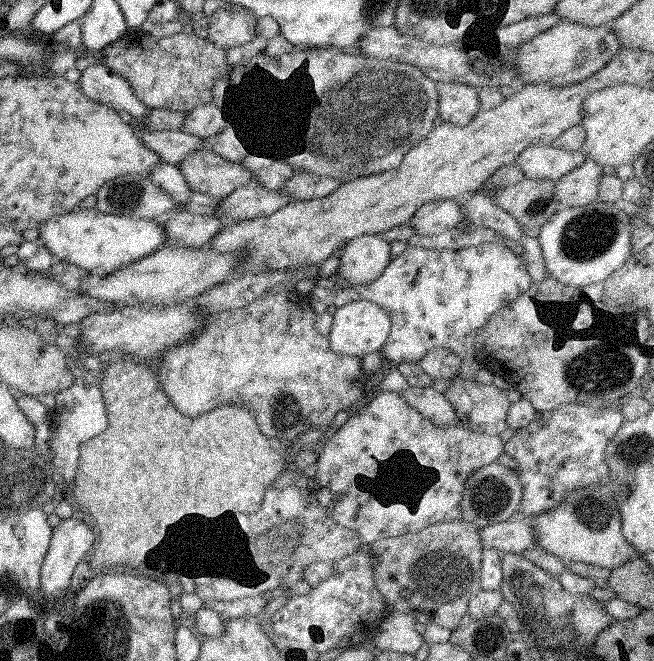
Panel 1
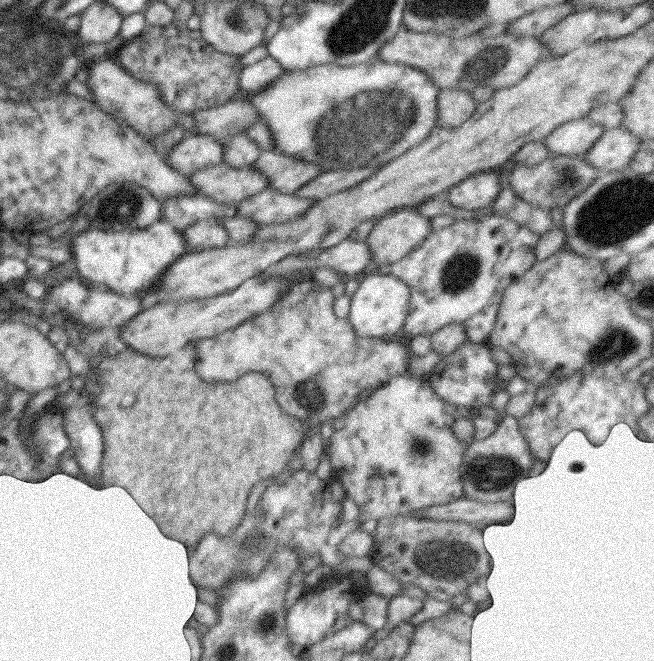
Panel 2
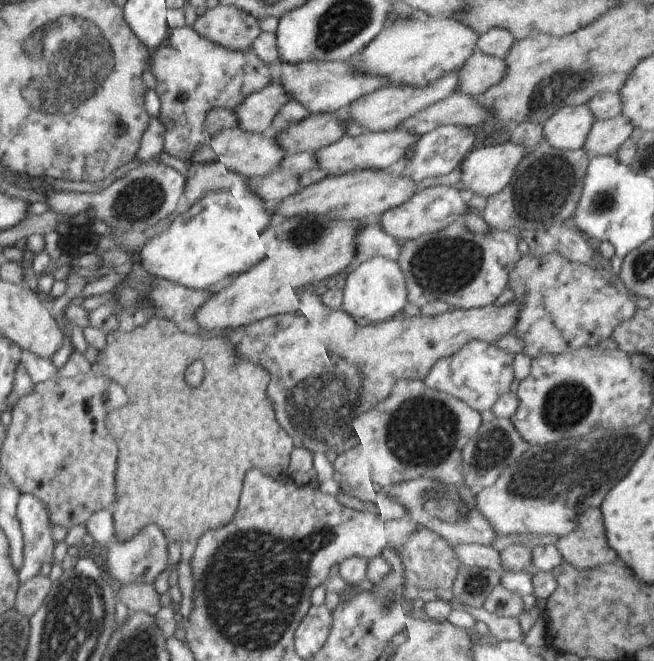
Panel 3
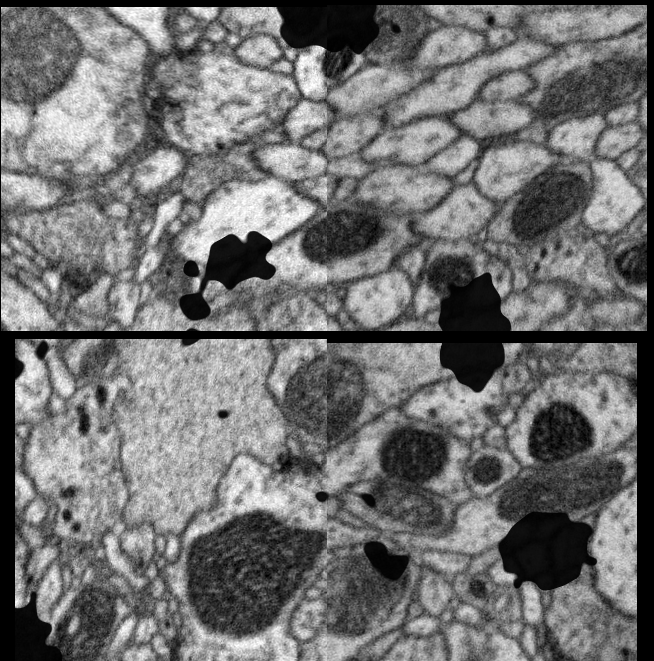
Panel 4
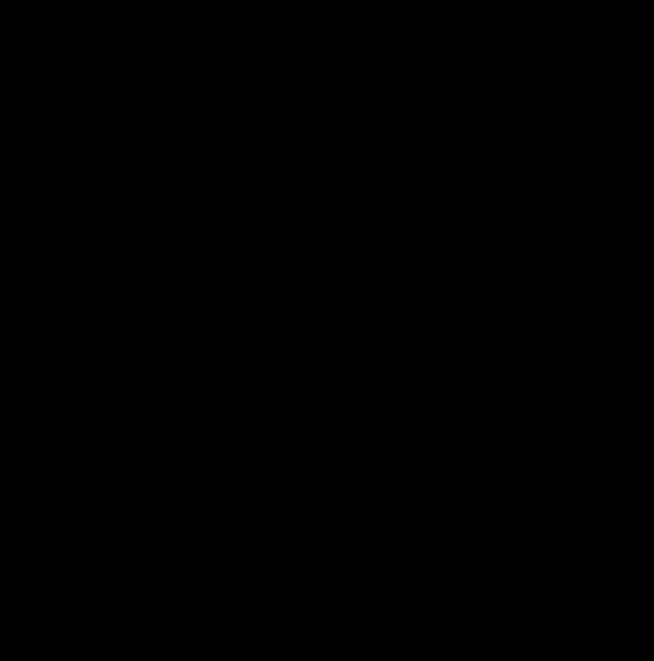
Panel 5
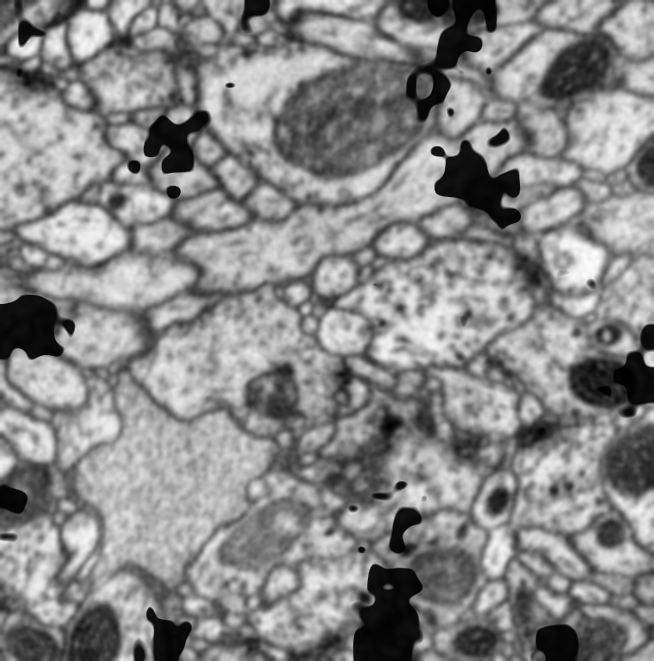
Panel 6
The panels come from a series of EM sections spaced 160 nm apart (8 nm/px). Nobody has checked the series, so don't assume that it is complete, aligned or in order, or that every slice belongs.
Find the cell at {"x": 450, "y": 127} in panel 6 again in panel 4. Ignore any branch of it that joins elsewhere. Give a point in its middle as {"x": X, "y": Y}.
{"x": 510, "y": 87}

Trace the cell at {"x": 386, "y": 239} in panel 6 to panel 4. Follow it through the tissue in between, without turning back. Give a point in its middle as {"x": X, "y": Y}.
{"x": 504, "y": 170}

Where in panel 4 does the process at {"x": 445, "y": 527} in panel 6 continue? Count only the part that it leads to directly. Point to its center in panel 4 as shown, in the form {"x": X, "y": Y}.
{"x": 435, "y": 591}

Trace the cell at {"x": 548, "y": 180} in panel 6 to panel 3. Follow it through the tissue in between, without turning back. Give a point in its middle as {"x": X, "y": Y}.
{"x": 568, "y": 130}

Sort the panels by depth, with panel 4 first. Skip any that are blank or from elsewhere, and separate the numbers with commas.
4, 3, 2, 1, 6

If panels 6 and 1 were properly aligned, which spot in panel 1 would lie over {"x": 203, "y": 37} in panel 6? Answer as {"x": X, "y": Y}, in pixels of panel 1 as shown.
{"x": 213, "y": 43}

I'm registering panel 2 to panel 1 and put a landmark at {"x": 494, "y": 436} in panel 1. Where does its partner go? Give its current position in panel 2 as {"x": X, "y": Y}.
{"x": 498, "y": 425}

